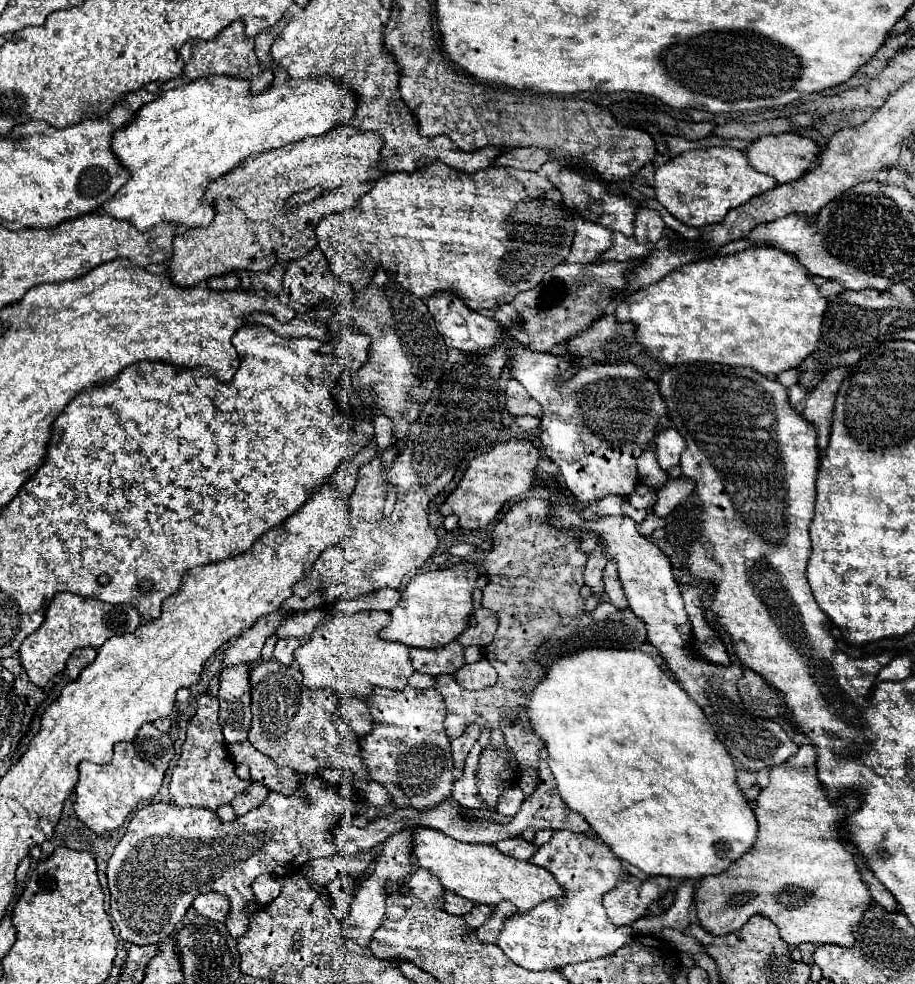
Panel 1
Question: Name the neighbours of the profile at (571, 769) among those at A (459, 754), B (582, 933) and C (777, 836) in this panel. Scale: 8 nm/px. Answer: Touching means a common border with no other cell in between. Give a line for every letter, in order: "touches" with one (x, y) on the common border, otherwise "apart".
A: apart
B: touches (606, 843)
C: touches (744, 854)

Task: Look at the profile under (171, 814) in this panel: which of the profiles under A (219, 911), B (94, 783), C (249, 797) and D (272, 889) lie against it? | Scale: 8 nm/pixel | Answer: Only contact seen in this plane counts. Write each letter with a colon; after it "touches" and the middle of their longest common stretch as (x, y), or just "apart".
A: touches (218, 893)
B: touches (144, 803)
C: touches (256, 806)
D: touches (257, 877)

